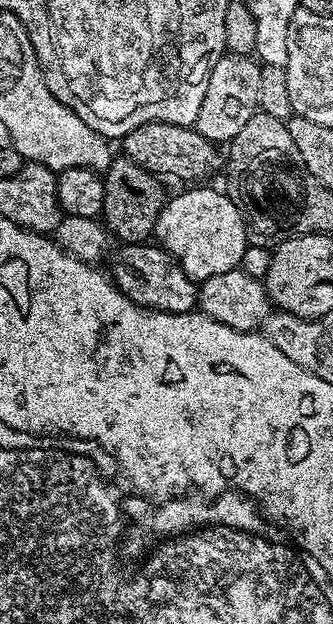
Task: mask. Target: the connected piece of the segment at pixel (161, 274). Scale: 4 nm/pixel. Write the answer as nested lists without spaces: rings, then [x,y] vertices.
[[[124,244],[115,251],[116,259],[112,262],[110,277],[122,293],[131,302],[137,302],[145,310],[165,310],[168,314],[190,314],[197,309],[197,283],[176,263],[175,258],[159,244]]]

